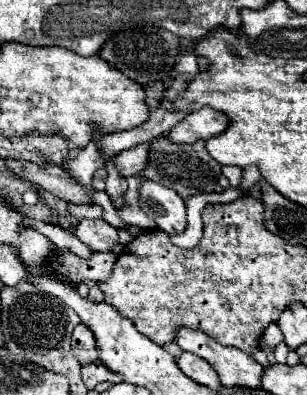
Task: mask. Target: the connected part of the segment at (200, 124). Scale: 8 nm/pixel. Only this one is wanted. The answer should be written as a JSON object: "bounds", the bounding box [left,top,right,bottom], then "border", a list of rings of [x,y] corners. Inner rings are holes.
{"bounds":[168,107,228,143],"border":[[[202,107],[196,113],[186,115],[180,125],[168,131],[172,143],[194,143],[198,139],[208,139],[222,133],[228,127],[228,117],[220,115],[212,107]]]}

